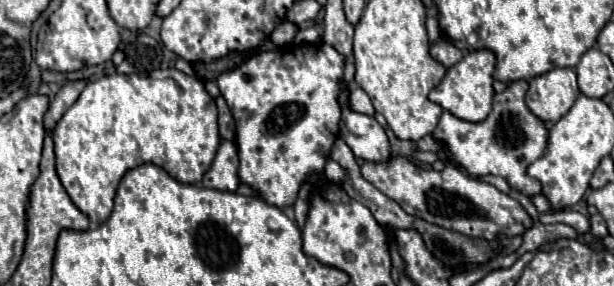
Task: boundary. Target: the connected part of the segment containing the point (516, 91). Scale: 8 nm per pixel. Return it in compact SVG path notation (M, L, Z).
M512 82L504 92L494 96L492 112L482 122L466 122L450 112L444 112L436 130L434 138L444 142L444 146L450 150L452 158L474 178L494 174L508 180L510 186L514 186L520 194L538 194L540 182L526 176L526 168L538 160L546 152L546 140L548 130L544 128L542 120L538 120L530 110L526 108L524 94L528 90L528 82Z

